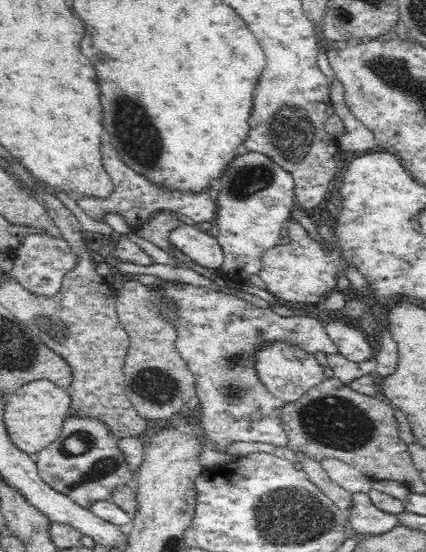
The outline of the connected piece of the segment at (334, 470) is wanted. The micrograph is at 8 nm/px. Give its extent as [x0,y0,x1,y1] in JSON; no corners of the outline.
[322,458,373,493]

